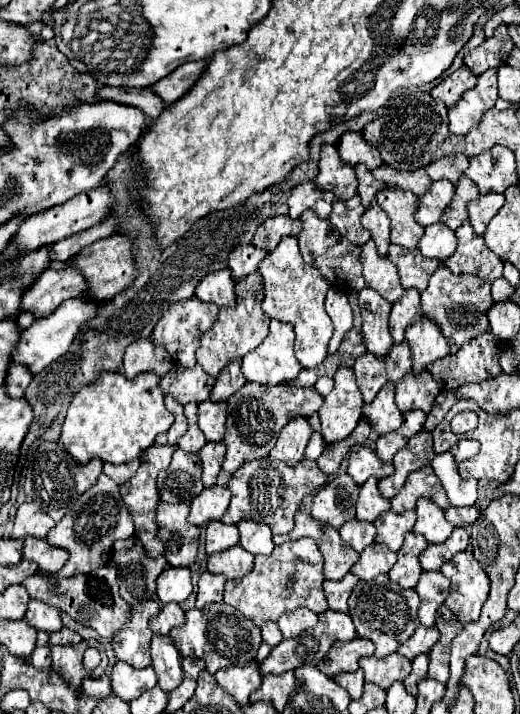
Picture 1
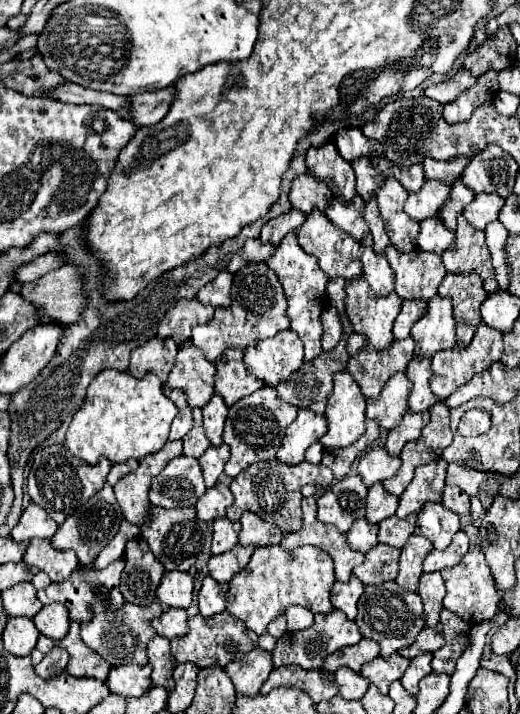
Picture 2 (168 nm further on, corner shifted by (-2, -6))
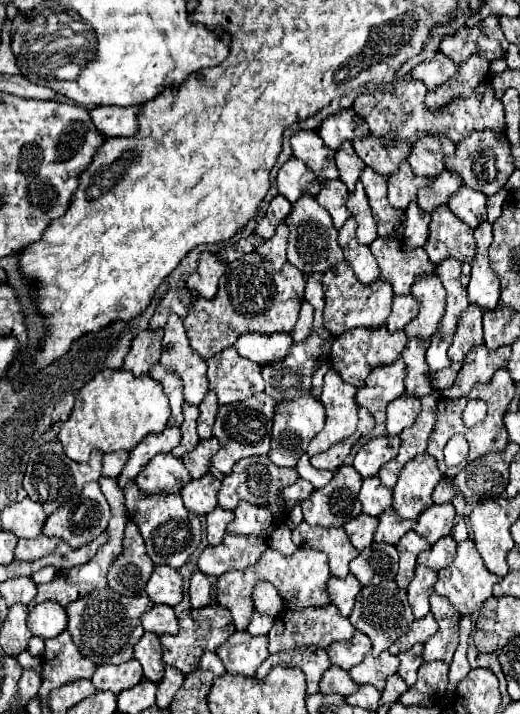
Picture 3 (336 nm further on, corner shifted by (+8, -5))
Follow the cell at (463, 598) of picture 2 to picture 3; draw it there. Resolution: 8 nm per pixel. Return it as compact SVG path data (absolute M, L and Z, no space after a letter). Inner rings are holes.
M466 539L462 543L458 543L458 553L452 561L452 565L444 567L438 571L438 581L434 585L434 591L442 597L446 597L462 615L464 613L474 613L480 609L480 605L492 595L492 587L494 583L498 583L500 577L496 577L494 573L490 573L476 549L476 543L472 539Z

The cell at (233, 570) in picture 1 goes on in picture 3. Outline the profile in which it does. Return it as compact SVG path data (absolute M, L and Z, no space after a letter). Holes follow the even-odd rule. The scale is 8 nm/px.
M226 533L220 545L208 545L200 559L198 567L206 575L222 575L234 569L246 569L254 565L260 555L268 549L266 539L254 535L230 535Z

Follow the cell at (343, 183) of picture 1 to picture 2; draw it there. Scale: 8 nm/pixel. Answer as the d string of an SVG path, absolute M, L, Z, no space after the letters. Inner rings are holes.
M332 142L320 148L310 148L306 156L306 166L320 182L326 182L334 196L342 198L342 202L350 202L350 198L356 196L354 170L350 162L338 154Z

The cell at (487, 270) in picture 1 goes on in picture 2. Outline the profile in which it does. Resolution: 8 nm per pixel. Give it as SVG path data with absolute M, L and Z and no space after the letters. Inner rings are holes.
M458 214L456 242L442 254L442 262L448 272L454 274L478 274L482 280L494 278L492 256L486 246L486 234L472 228L462 214Z

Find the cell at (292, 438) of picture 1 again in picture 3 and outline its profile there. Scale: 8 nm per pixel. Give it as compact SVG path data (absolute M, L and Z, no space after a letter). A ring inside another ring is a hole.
M304 393L296 399L276 403L276 417L274 417L274 427L272 427L272 449L268 453L274 465L296 467L298 459L306 453L306 447L312 441L312 437L316 437L316 433L324 429L324 419L326 419L324 405L312 393Z

